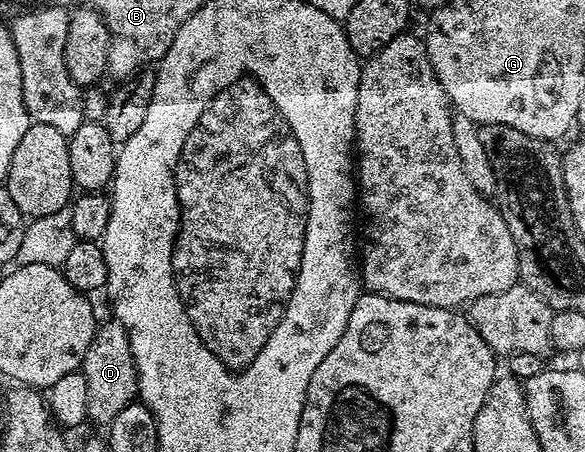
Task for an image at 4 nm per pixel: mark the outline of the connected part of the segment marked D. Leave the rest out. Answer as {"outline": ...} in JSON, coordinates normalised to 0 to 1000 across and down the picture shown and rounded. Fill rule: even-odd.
{"outline":[[[202,710],[188,712],[178,723],[176,717],[164,721],[162,743],[145,781],[138,814],[150,863],[149,927],[154,934],[176,936],[174,940],[188,940],[193,923],[200,923],[200,914],[207,914],[207,905],[214,905],[214,896],[232,889],[238,872],[238,827],[227,799],[227,772],[221,763],[221,737],[214,737],[214,728]]]}

